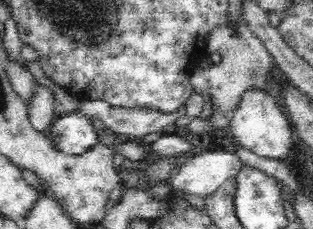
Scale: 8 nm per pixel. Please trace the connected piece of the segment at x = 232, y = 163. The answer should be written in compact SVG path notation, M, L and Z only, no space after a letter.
M221 150L202 152L199 155L194 154L183 158L176 166L176 171L168 177L168 183L173 190L180 190L190 195L200 195L204 198L216 192L229 177L236 176L243 166L243 162L236 153Z

